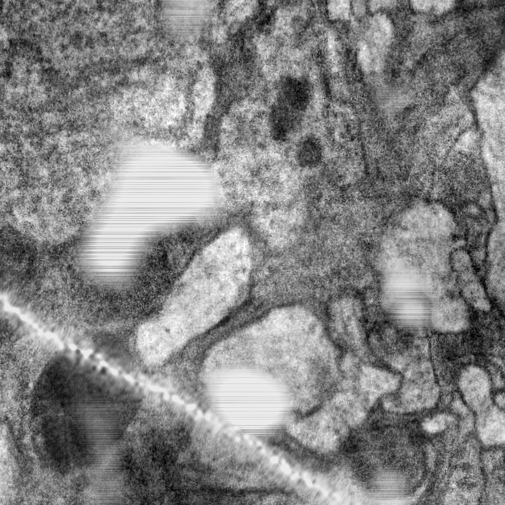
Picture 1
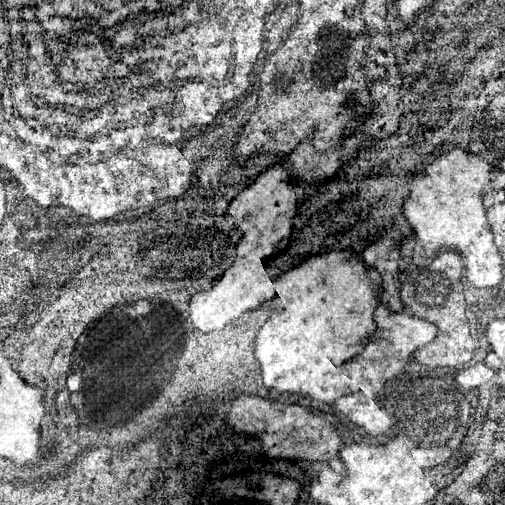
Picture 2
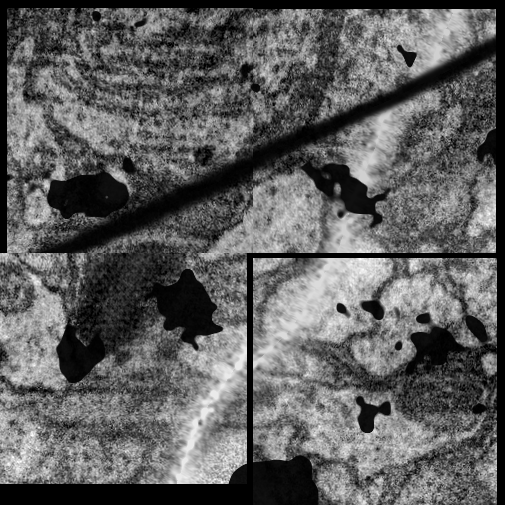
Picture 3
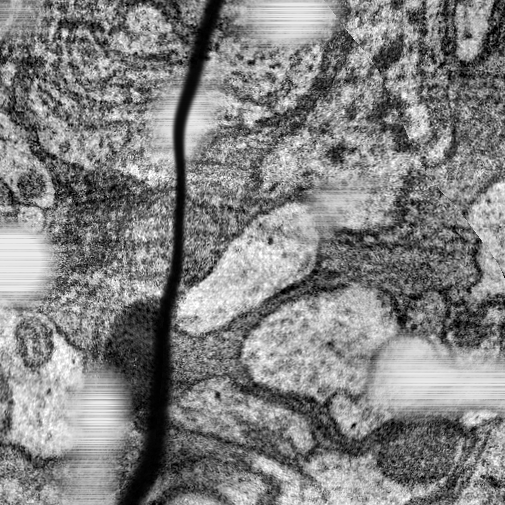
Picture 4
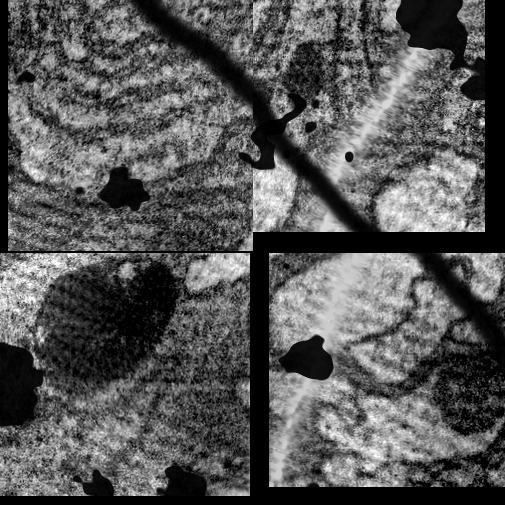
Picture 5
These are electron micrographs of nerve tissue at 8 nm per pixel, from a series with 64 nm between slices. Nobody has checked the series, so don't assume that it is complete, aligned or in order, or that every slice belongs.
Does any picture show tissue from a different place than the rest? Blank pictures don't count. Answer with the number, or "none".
none

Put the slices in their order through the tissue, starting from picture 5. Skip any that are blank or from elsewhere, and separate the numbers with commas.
5, 2, 1, 4, 3

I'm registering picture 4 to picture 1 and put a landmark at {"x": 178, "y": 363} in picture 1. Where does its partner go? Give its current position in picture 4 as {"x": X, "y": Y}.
{"x": 223, "y": 333}

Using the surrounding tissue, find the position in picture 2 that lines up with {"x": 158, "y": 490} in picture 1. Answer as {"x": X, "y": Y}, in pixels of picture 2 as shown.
{"x": 193, "y": 453}

